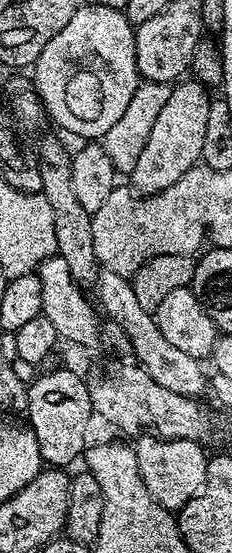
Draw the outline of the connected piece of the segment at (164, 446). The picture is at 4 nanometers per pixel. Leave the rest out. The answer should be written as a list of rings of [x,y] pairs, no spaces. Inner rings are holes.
[[[144,434],[137,440],[140,441],[135,441],[134,447],[140,471],[138,480],[143,484],[145,492],[150,493],[166,509],[184,508],[186,502],[190,502],[190,498],[206,484],[206,470],[210,456],[209,453],[204,453],[205,445],[199,440],[165,440],[164,437],[155,434]]]

